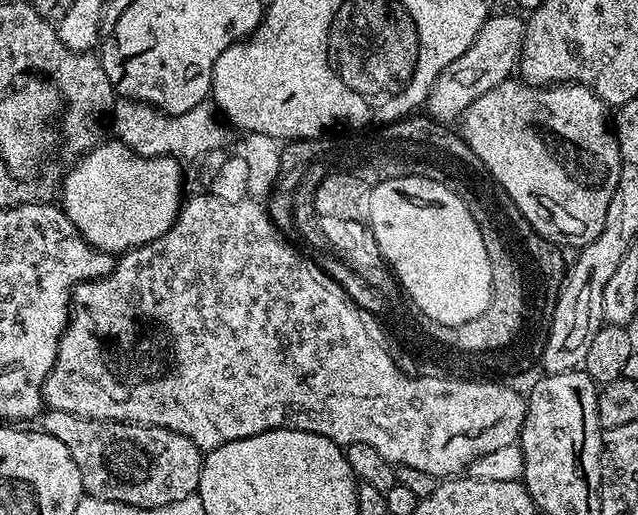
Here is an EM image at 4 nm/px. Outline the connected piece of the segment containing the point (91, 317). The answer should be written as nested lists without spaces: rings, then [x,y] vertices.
[[[203,191],[199,197],[194,197],[191,201],[189,198],[183,204],[178,211],[178,218],[174,220],[172,227],[168,231],[164,231],[164,235],[160,235],[160,239],[135,249],[126,250],[115,260],[114,270],[106,277],[97,277],[95,281],[80,281],[75,285],[74,292],[70,295],[70,320],[66,322],[66,329],[58,339],[56,363],[52,367],[50,374],[46,376],[46,382],[42,388],[42,400],[49,408],[68,411],[77,417],[91,417],[94,421],[125,421],[135,425],[155,425],[156,427],[171,429],[188,439],[192,439],[192,443],[196,443],[196,447],[203,451],[219,449],[224,447],[224,443],[248,439],[252,435],[267,433],[273,429],[299,429],[305,433],[315,433],[321,437],[326,437],[328,440],[335,441],[335,443],[343,447],[352,443],[368,443],[368,447],[376,447],[376,451],[380,451],[380,455],[384,455],[384,459],[388,459],[391,465],[395,467],[400,465],[416,467],[416,471],[428,471],[428,475],[439,479],[449,479],[461,474],[463,471],[469,470],[472,462],[480,455],[488,455],[488,451],[497,451],[498,448],[508,447],[519,440],[525,417],[522,416],[522,401],[519,401],[518,397],[514,396],[514,393],[509,393],[506,389],[495,388],[494,386],[450,385],[450,381],[430,381],[430,393],[418,393],[418,385],[414,385],[414,381],[402,381],[402,377],[398,377],[398,373],[394,370],[394,365],[390,363],[390,358],[382,359],[382,353],[382,344],[376,339],[376,335],[368,324],[367,314],[321,266],[313,259],[299,253],[297,248],[283,236],[281,230],[278,229],[277,225],[274,224],[274,220],[267,213],[265,204],[259,203],[254,199],[247,199],[240,203],[224,203],[224,199]]]

